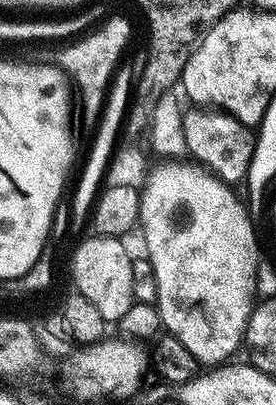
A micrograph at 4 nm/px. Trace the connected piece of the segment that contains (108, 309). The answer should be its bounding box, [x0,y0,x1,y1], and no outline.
[71,234,136,325]

